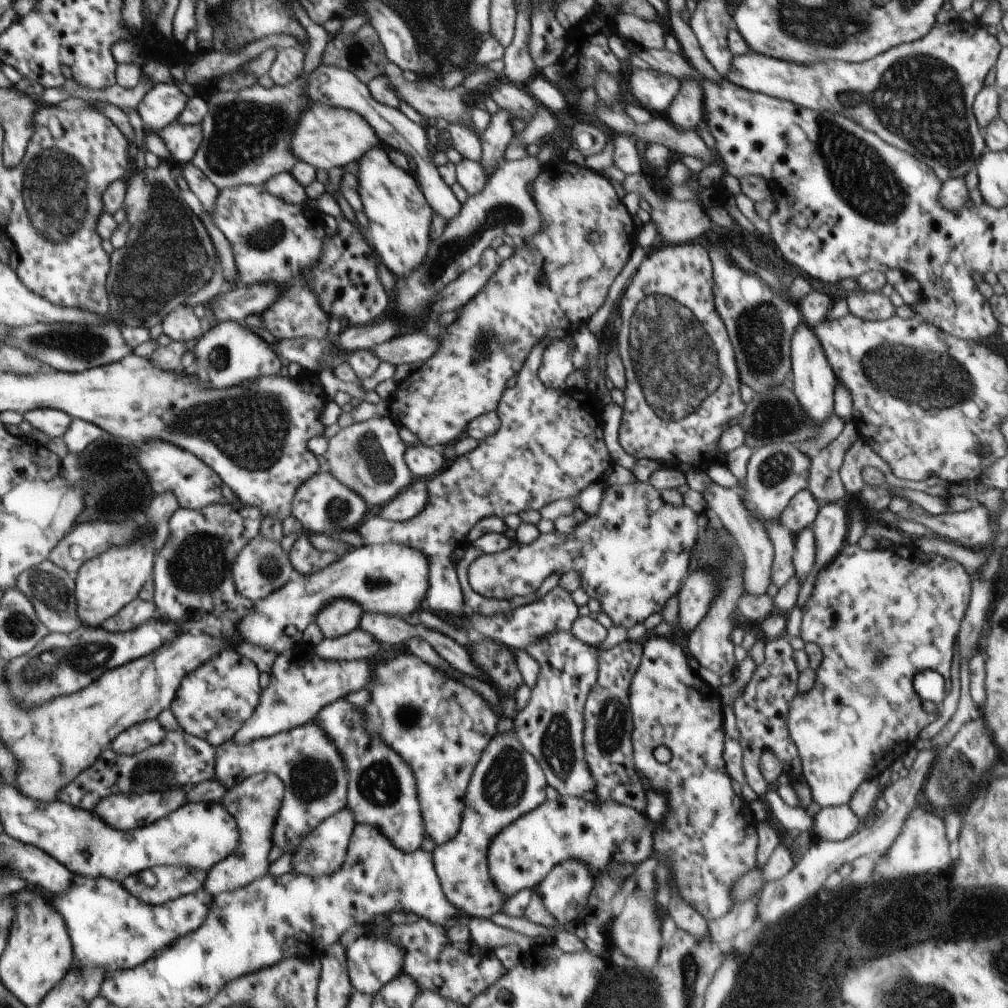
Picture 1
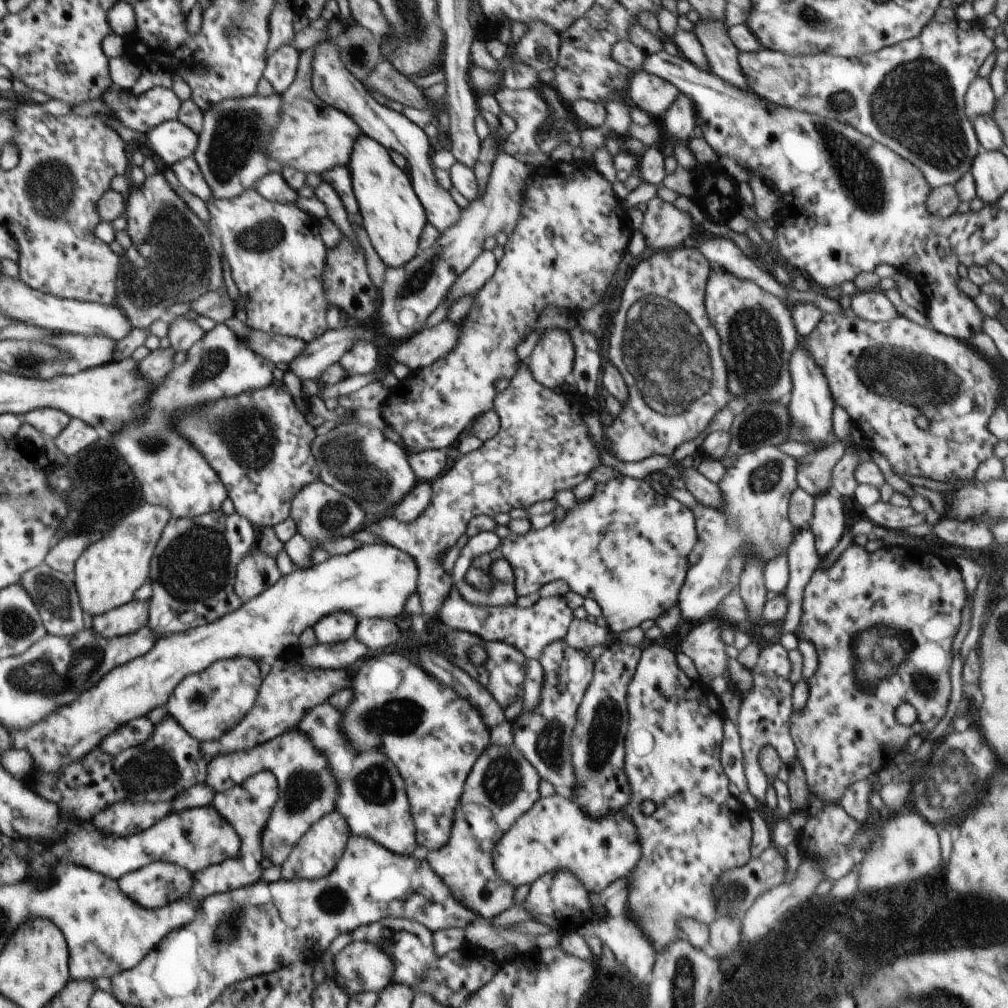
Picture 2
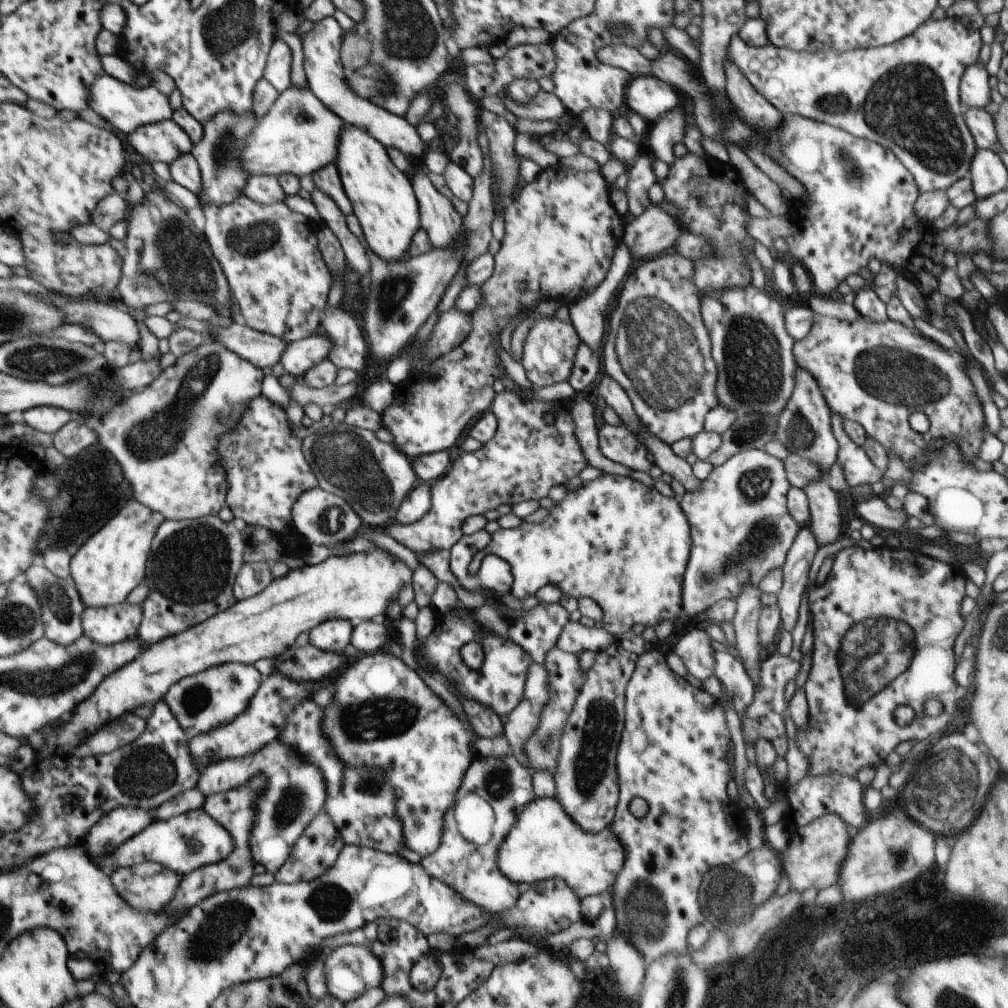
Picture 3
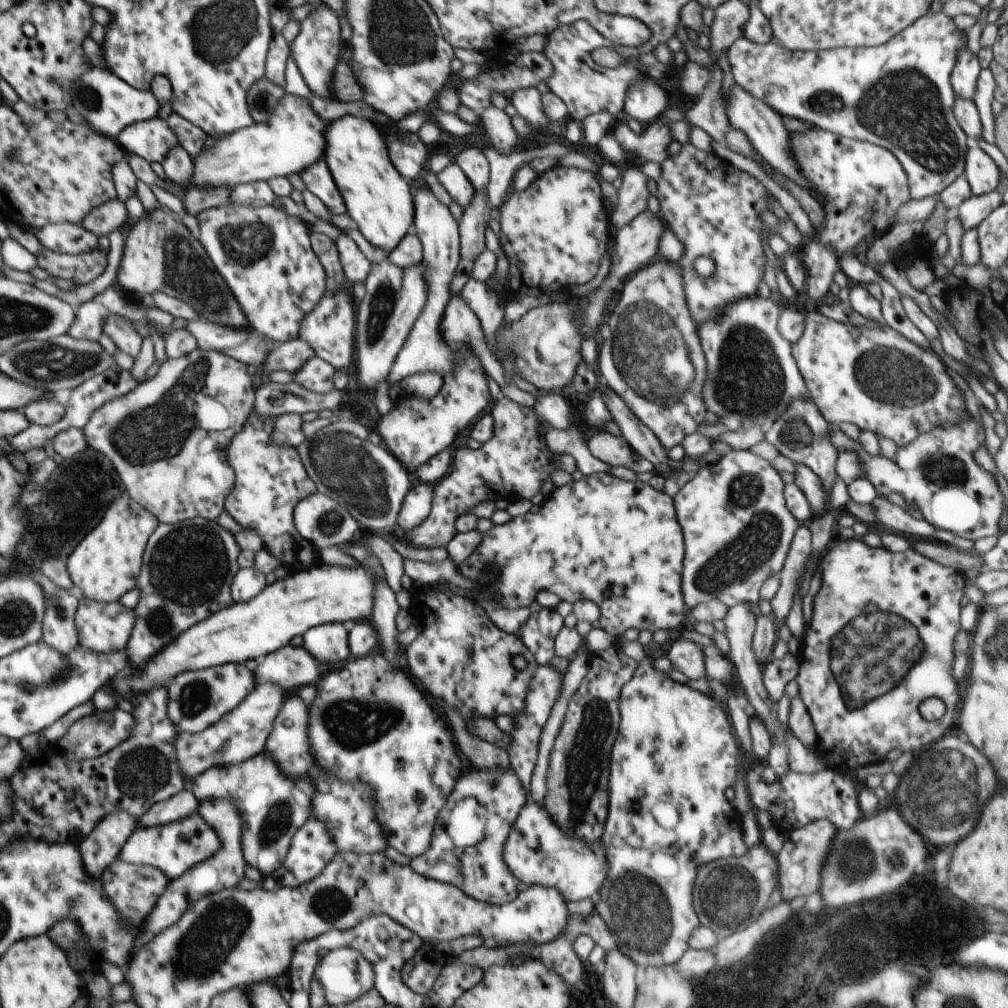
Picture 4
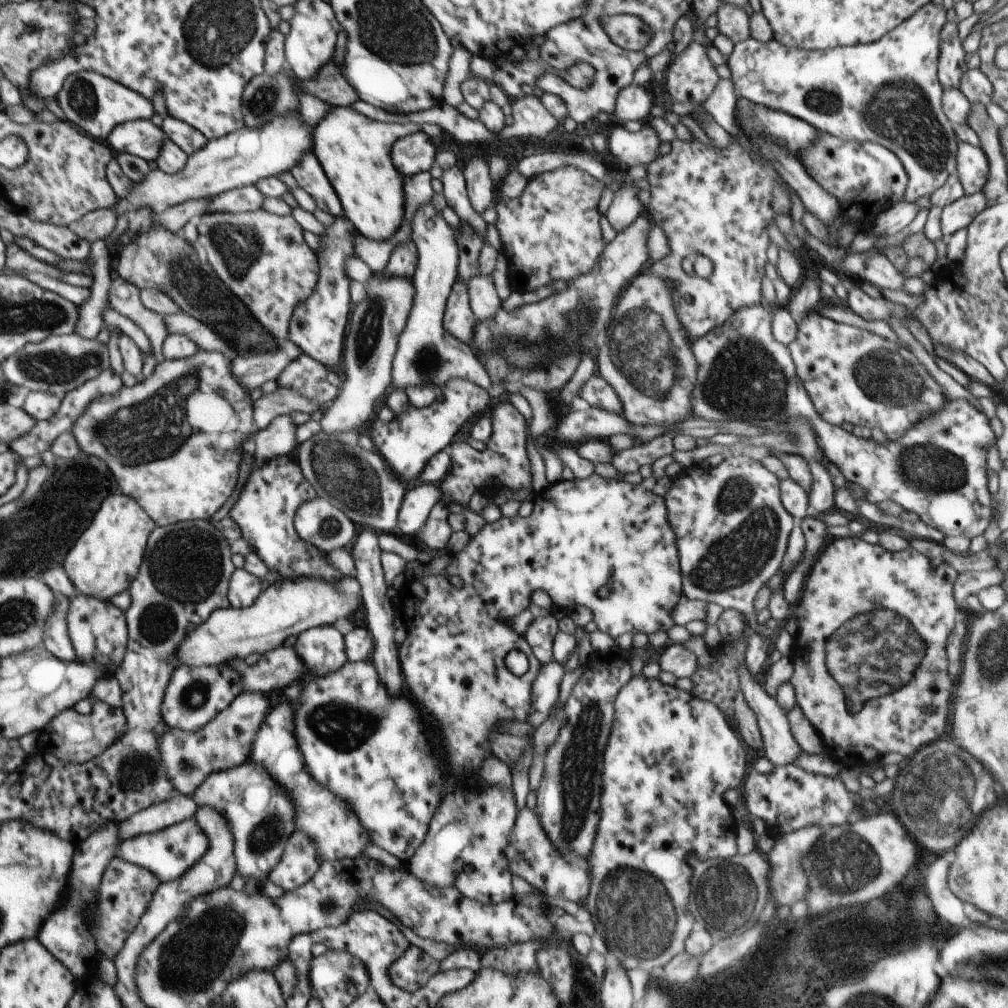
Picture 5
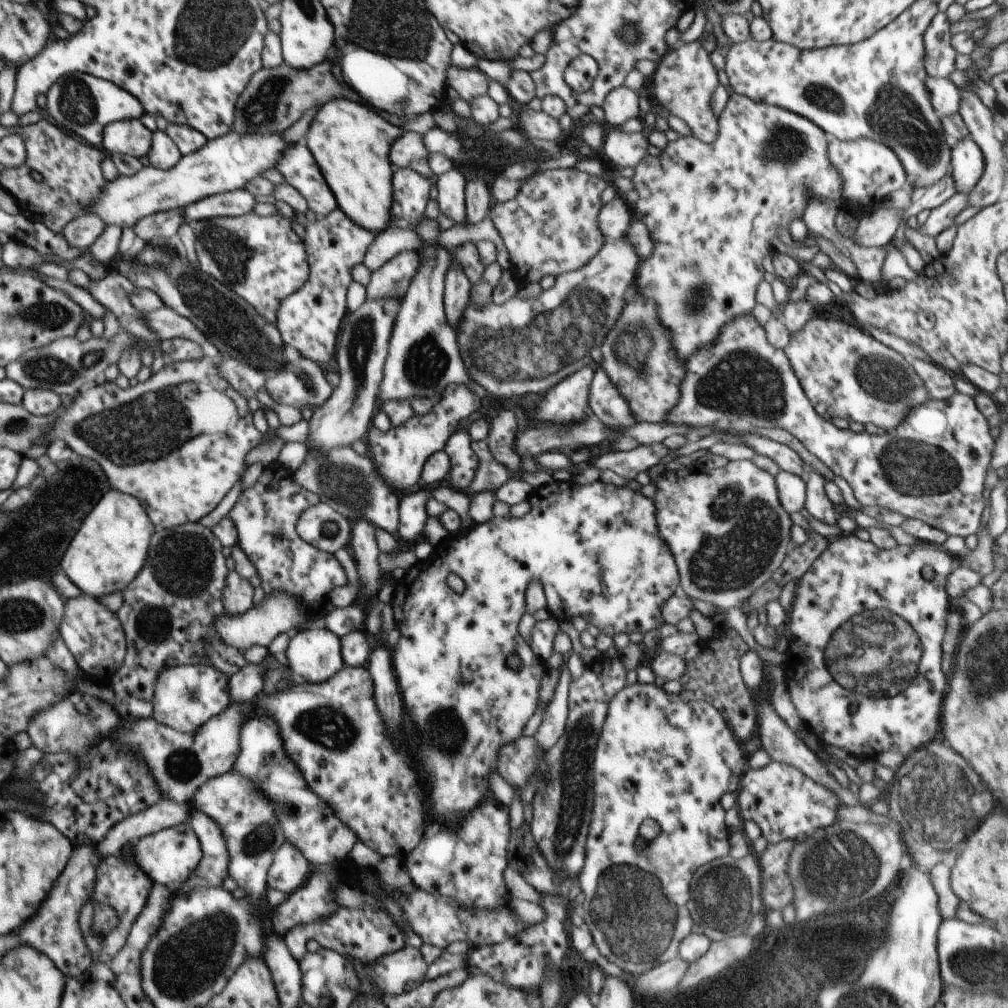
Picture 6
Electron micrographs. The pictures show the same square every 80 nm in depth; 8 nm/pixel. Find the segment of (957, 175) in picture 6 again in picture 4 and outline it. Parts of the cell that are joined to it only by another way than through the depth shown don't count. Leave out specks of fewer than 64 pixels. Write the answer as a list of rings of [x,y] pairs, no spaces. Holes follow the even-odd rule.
[[[970,141],[965,158],[965,172],[972,195],[983,195],[999,188],[1001,170],[976,141]]]

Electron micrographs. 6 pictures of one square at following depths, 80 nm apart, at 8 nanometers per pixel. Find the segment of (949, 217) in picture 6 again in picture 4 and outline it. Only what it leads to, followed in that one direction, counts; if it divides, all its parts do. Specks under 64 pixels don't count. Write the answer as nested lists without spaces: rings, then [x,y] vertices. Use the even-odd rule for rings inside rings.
[[[996,190],[983,195],[972,195],[951,215],[959,216],[964,229],[976,228],[991,212],[1001,206],[1003,193]]]

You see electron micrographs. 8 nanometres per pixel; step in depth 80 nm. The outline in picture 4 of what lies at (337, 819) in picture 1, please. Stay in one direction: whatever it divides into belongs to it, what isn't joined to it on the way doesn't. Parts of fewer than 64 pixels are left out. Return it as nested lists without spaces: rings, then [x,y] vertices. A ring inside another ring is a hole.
[[[316,817],[309,818],[295,833],[283,863],[270,876],[278,886],[294,888],[309,883],[318,876],[337,853],[337,844],[333,841],[326,825]]]

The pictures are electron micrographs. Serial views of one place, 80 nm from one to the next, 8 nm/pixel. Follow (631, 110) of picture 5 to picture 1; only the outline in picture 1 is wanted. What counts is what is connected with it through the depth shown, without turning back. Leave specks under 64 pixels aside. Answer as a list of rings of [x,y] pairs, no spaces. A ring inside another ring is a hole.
[[[648,69],[634,70],[629,80],[630,90],[636,100],[652,112],[666,112],[680,86],[679,78]]]

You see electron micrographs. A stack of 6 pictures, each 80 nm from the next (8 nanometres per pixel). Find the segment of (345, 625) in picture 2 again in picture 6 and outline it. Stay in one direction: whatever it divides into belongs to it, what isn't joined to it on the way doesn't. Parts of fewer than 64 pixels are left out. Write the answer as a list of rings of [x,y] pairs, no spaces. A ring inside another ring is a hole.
[[[314,626],[292,636],[286,656],[296,684],[322,682],[344,668],[340,638],[330,630]]]

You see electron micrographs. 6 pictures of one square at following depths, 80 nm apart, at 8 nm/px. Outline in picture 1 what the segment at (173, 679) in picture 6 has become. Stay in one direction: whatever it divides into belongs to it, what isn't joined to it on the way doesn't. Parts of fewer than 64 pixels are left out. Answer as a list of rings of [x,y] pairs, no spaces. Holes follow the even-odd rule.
[[[232,648],[222,649],[182,679],[170,709],[186,733],[220,746],[235,736],[258,706],[258,677],[258,669],[250,660]]]

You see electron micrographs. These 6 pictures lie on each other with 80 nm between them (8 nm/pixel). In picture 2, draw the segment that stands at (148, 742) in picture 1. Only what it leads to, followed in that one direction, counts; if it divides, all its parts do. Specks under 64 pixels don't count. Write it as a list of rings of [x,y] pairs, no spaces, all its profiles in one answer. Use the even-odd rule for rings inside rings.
[[[140,717],[118,727],[118,732],[114,731],[109,734],[99,747],[108,754],[117,755],[123,750],[146,742],[154,731],[155,724],[148,717]]]

